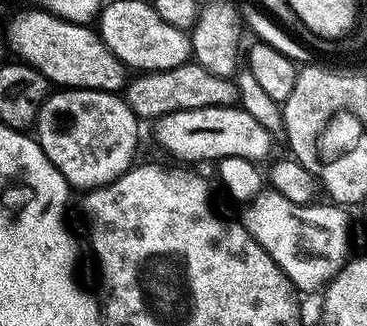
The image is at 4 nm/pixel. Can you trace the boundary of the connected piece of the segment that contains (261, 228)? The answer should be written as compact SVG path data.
M264 190L260 194L256 194L256 198L245 201L246 208L240 215L240 222L248 230L248 234L252 234L252 238L256 238L256 242L260 242L260 246L268 254L268 258L272 258L272 262L276 262L276 266L280 266L280 270L284 270L284 274L294 284L295 289L299 293L314 292L325 289L330 279L346 265L346 261L351 259L350 252L350 216L345 207L339 206L333 202L315 202L312 204L297 204L296 202L288 202L288 198L284 198L284 194L273 190Z

